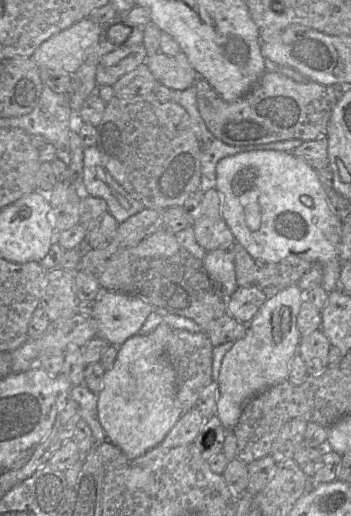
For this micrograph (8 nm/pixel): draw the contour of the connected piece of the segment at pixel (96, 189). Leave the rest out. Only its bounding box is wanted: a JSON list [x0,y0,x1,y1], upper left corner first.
[82,146,145,223]

